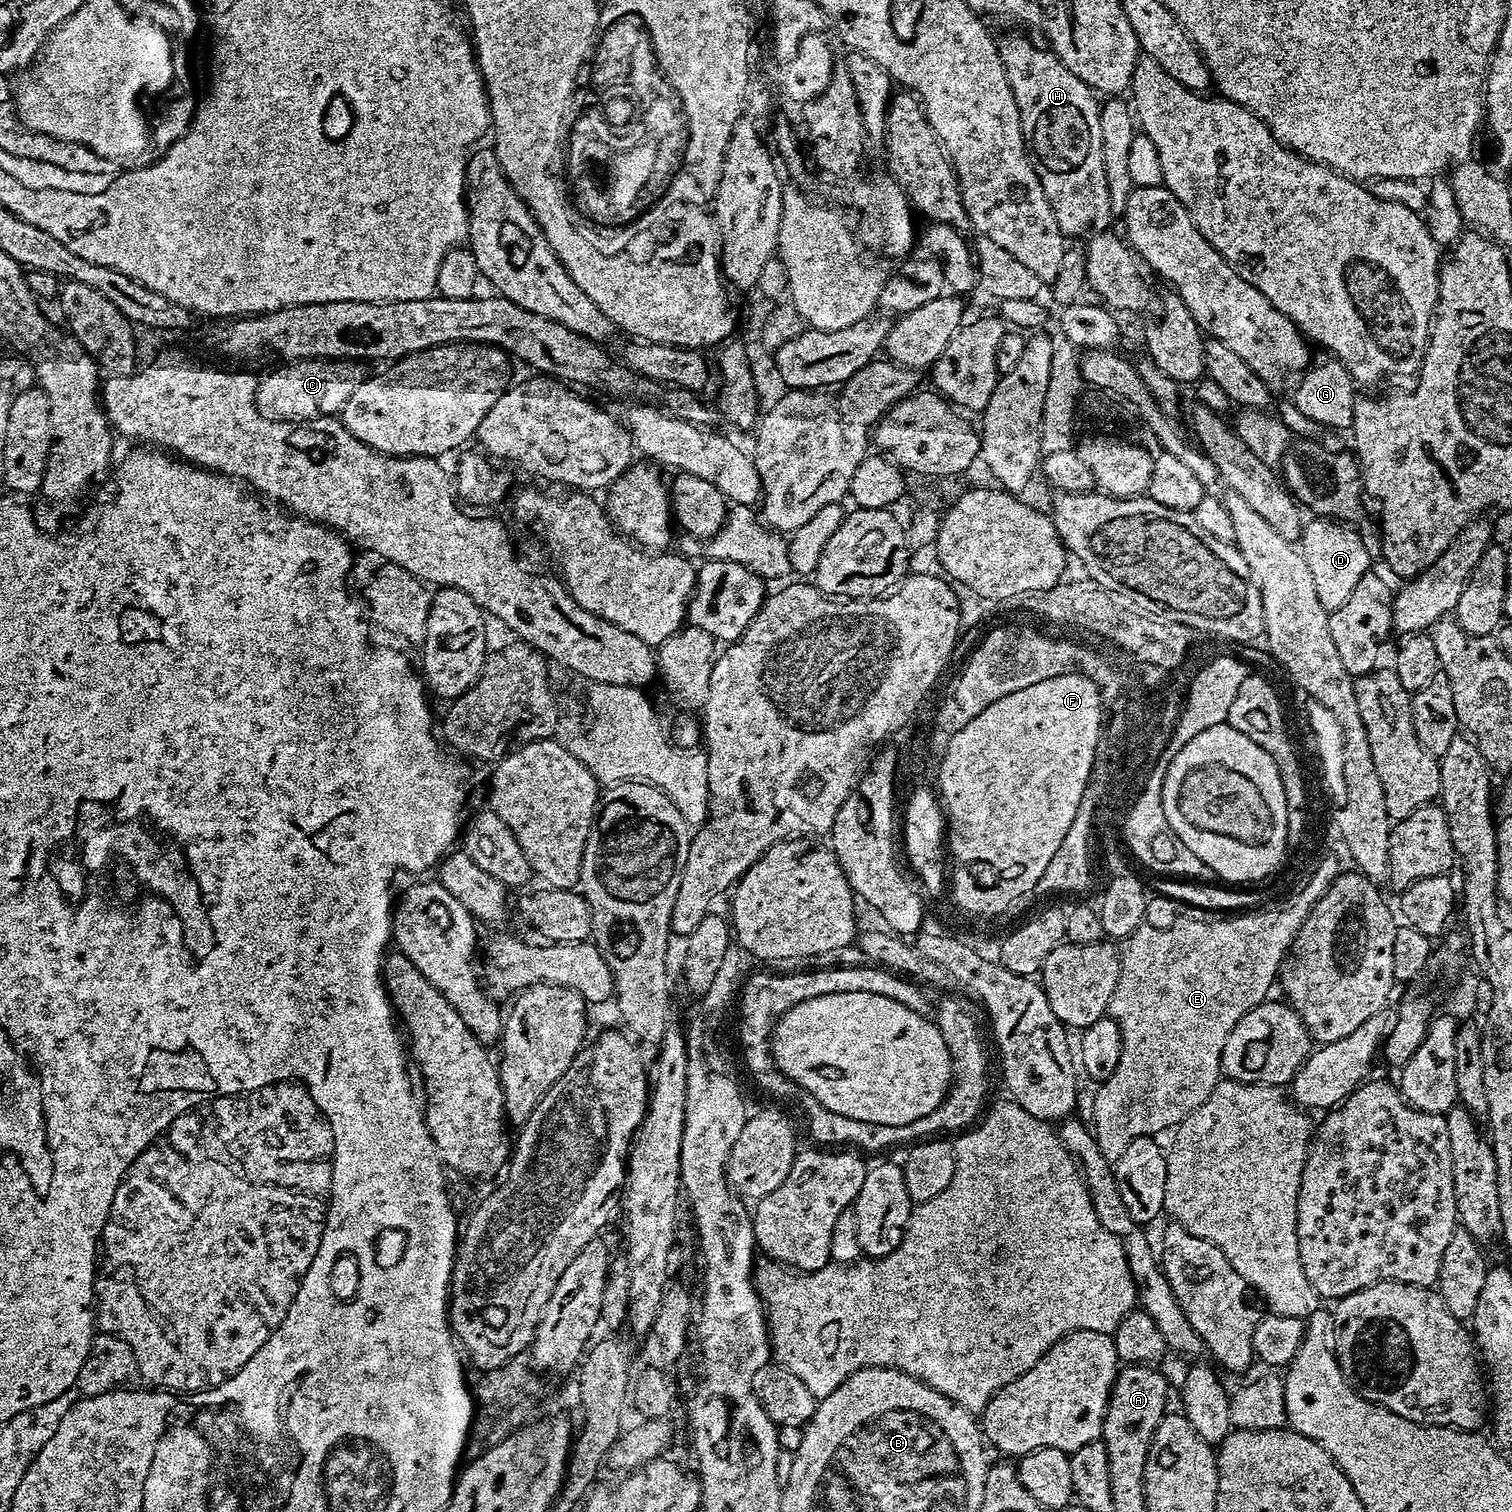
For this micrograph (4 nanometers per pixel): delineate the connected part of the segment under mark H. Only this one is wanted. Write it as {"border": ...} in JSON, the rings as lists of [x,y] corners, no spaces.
{"border":[[[1012,30],[1016,32],[1008,32],[1004,37],[999,37],[998,47],[1000,49],[1000,57],[1002,58],[1002,66],[1006,70],[1006,78],[1010,82],[1010,90],[1014,90],[1014,102],[1018,106],[1018,114],[1020,115],[1020,125],[1022,126],[1022,134],[1024,135],[1025,145],[1033,159],[1032,165],[1038,174],[1038,178],[1042,182],[1042,190],[1046,194],[1046,198],[1050,202],[1050,206],[1054,210],[1054,218],[1058,218],[1058,226],[1064,232],[1065,237],[1080,236],[1087,228],[1092,228],[1095,224],[1100,224],[1108,216],[1108,208],[1110,209],[1110,197],[1108,195],[1108,179],[1106,178],[1106,166],[1104,165],[1104,155],[1102,154],[1102,122],[1100,121],[1100,104],[1092,89],[1086,86],[1086,82],[1082,82],[1082,78],[1078,78],[1074,74],[1070,74],[1070,70],[1066,70],[1066,66],[1056,57],[1056,53],[1047,47],[1039,48],[1034,41],[1028,36],[1023,36],[1023,31]]]}

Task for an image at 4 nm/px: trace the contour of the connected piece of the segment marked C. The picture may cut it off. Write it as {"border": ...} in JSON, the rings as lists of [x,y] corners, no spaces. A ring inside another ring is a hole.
{"border":[[[297,360],[279,366],[259,379],[256,404],[269,417],[285,422],[312,422],[321,416],[343,413],[350,394],[368,376],[365,365],[355,360]]]}

